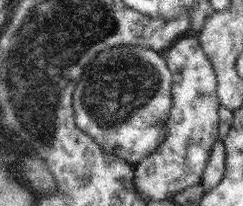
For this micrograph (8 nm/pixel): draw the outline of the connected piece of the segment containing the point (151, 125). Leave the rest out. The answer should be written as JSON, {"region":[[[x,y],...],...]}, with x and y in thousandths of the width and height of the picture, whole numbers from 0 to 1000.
{"region":[[[490,218],[465,238],[432,238],[391,267],[391,296],[333,374],[300,451],[300,529],[309,597],[325,626],[383,665],[383,680],[440,743],[514,767],[547,806],[580,786],[597,757],[638,738],[646,709],[679,670],[679,592],[704,544],[704,451],[712,422],[708,354],[687,325],[675,257],[597,238],[572,218]]]}

